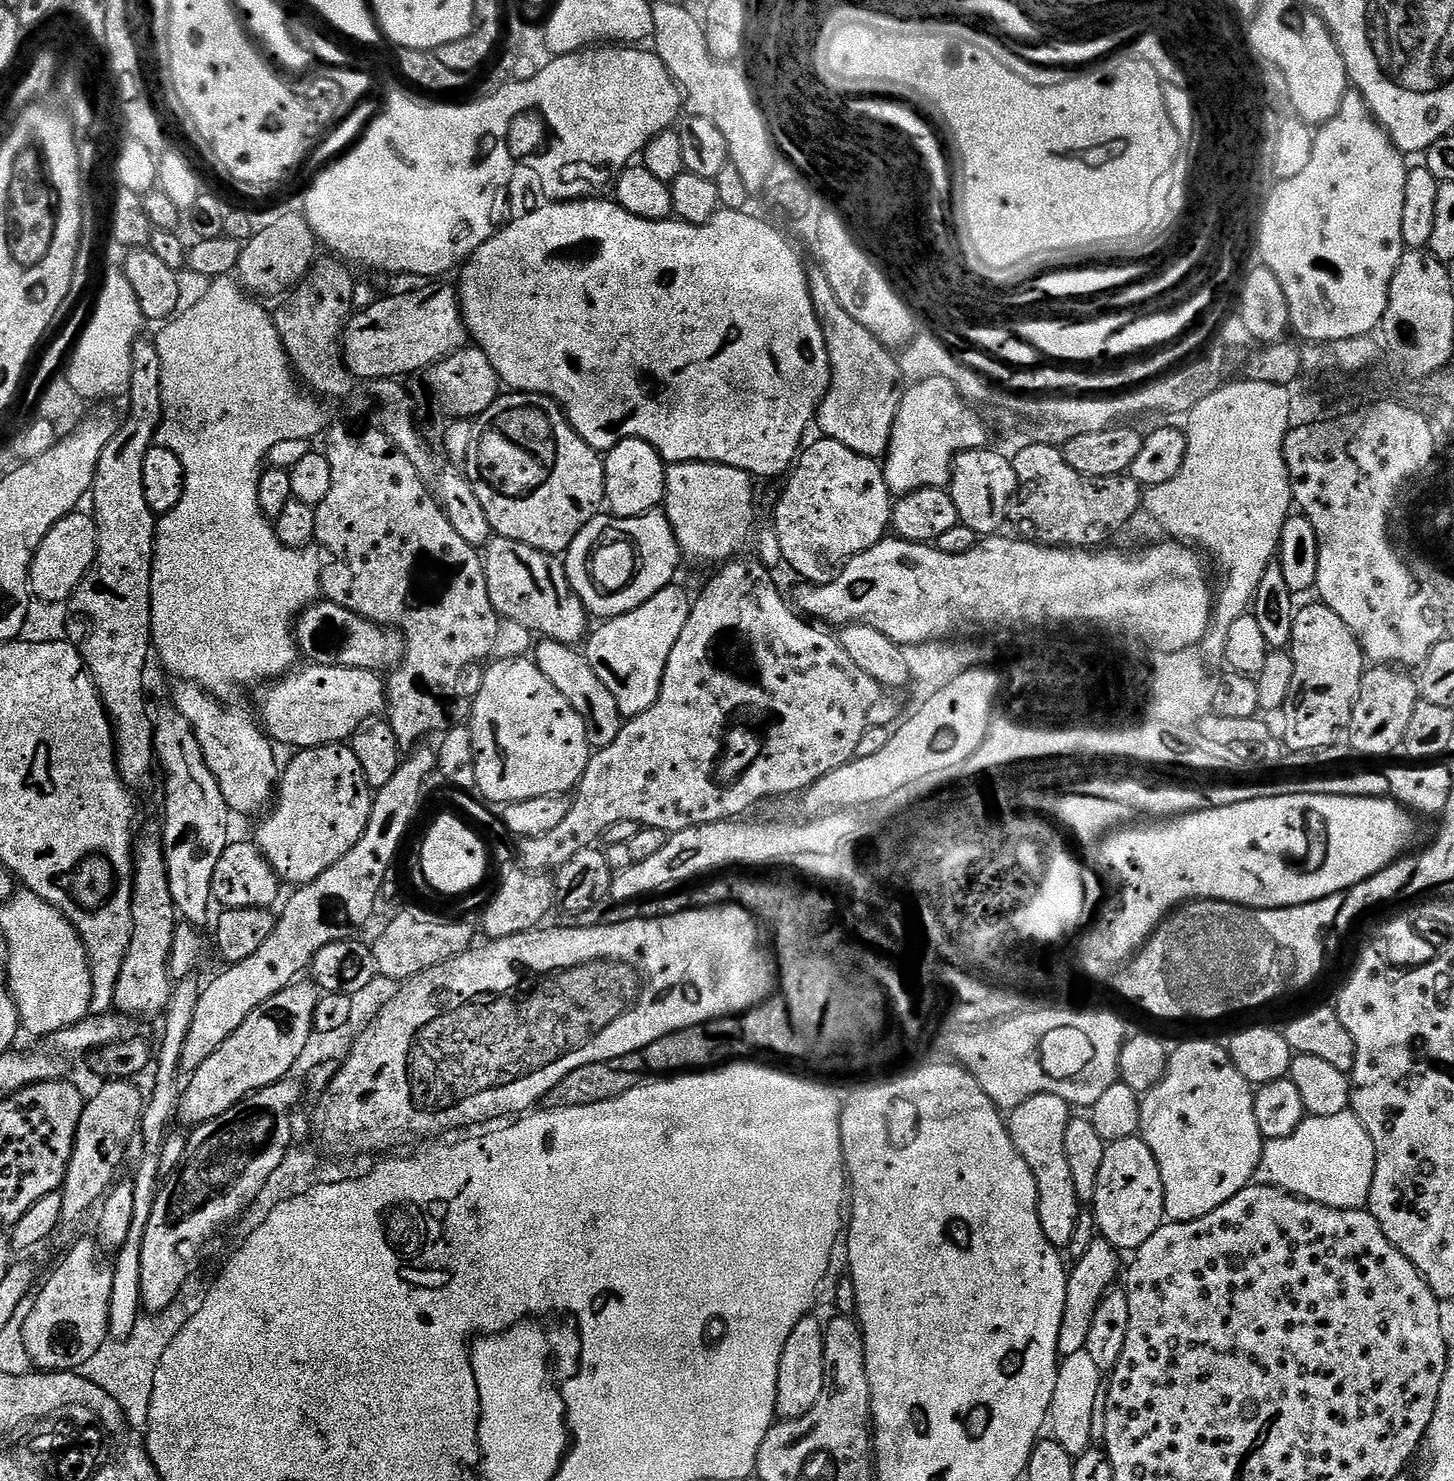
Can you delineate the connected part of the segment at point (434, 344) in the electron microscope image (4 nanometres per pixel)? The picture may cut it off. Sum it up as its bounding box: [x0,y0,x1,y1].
[342,284,470,382]

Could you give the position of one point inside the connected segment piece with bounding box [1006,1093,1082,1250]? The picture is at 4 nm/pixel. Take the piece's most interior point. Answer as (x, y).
(1037, 1127)

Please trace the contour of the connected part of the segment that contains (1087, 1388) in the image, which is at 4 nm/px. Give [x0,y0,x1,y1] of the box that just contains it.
[1048,1351,1102,1458]

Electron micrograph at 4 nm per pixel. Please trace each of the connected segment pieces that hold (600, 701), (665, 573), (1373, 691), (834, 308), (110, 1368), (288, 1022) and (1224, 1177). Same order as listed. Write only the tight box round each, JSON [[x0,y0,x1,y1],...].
[[534,639,622,750],[564,509,682,620],[1346,664,1418,757],[808,267,900,458],[80,1267,216,1431],[179,982,321,1126],[1138,1038,1266,1224]]

